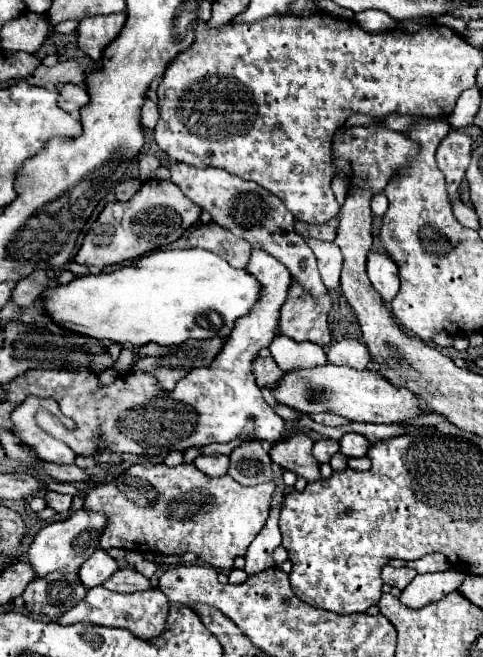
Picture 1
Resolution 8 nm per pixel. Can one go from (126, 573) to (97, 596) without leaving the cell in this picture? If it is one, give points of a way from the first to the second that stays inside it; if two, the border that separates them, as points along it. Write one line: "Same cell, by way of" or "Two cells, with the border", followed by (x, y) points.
Two cells, with the border (103, 586), (106, 589), (109, 589), (110, 591), (115, 591), (116, 593), (123, 594), (147, 591), (151, 588)

